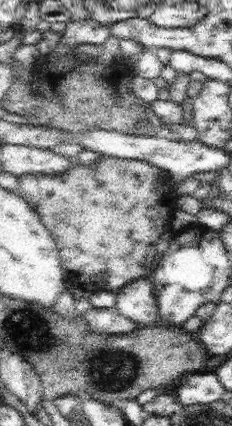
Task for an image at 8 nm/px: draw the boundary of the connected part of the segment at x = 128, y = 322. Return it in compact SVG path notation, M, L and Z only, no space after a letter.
M93 306L91 310L84 313L89 324L100 333L124 334L140 330L140 323L124 315L118 306L112 308L101 308Z

